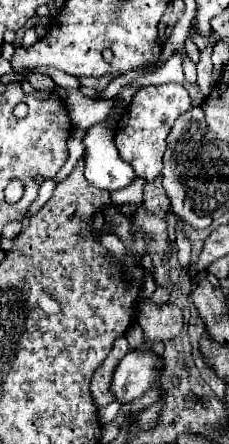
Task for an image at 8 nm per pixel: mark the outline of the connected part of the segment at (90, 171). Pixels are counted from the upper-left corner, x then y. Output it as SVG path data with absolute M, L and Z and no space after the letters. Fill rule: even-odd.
M106 122L92 126L82 140L86 146L86 180L96 188L114 192L136 178L134 168L126 164L116 150L114 130L106 128Z

